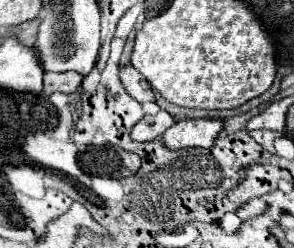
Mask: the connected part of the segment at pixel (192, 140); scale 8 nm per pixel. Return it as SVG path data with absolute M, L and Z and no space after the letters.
M183 119L163 133L163 141L169 149L203 147L211 149L217 135L223 131L223 119Z

